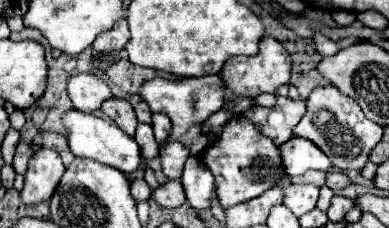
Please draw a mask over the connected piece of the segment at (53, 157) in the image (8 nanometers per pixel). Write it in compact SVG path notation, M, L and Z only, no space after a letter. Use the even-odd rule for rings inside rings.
M40 147L28 161L28 171L24 175L24 189L20 191L22 201L28 205L48 201L62 175L64 175L64 163L58 151Z

